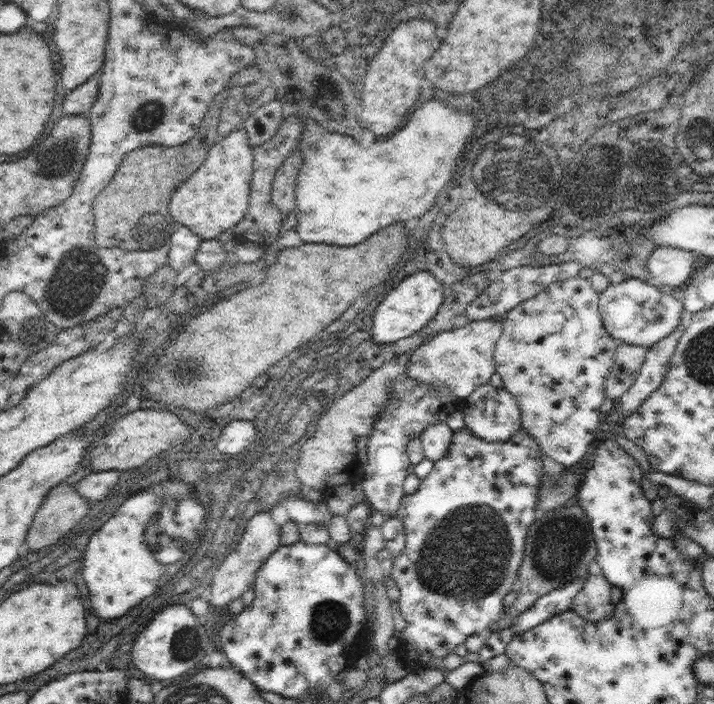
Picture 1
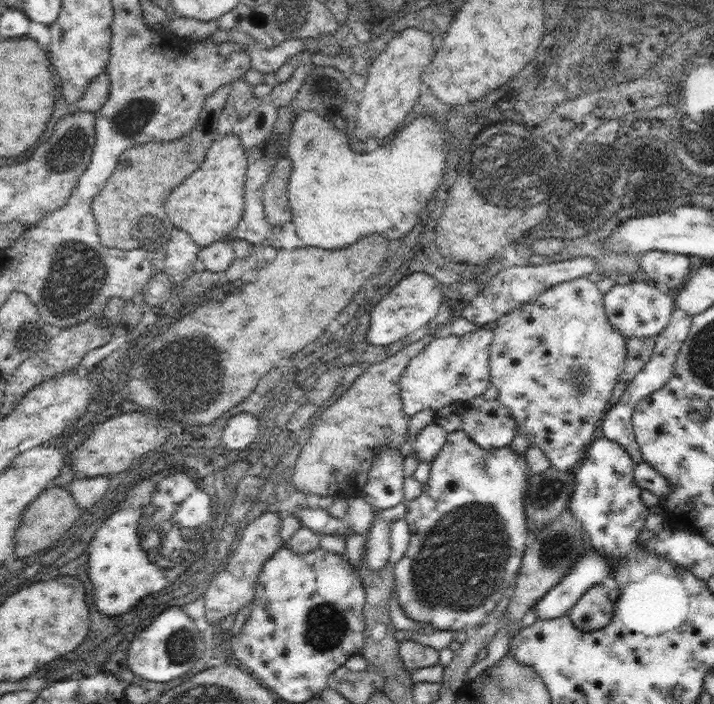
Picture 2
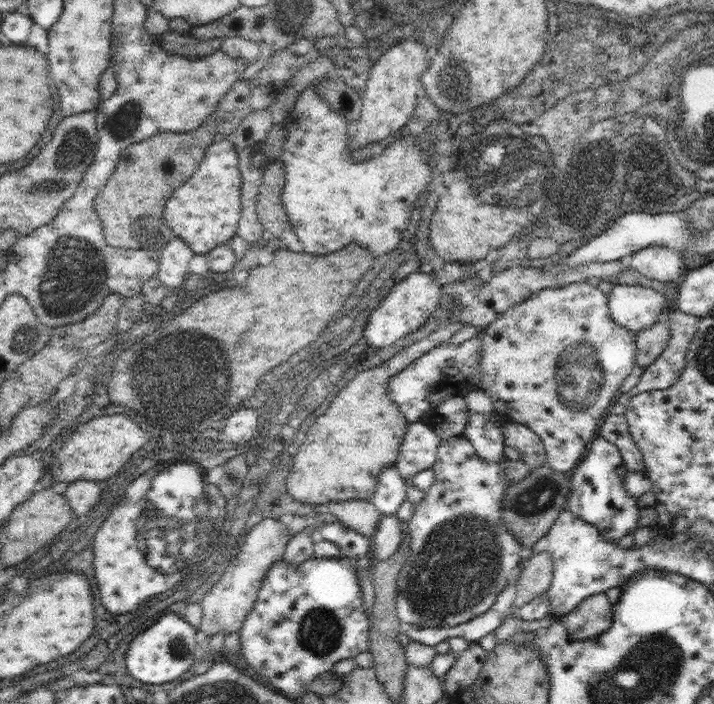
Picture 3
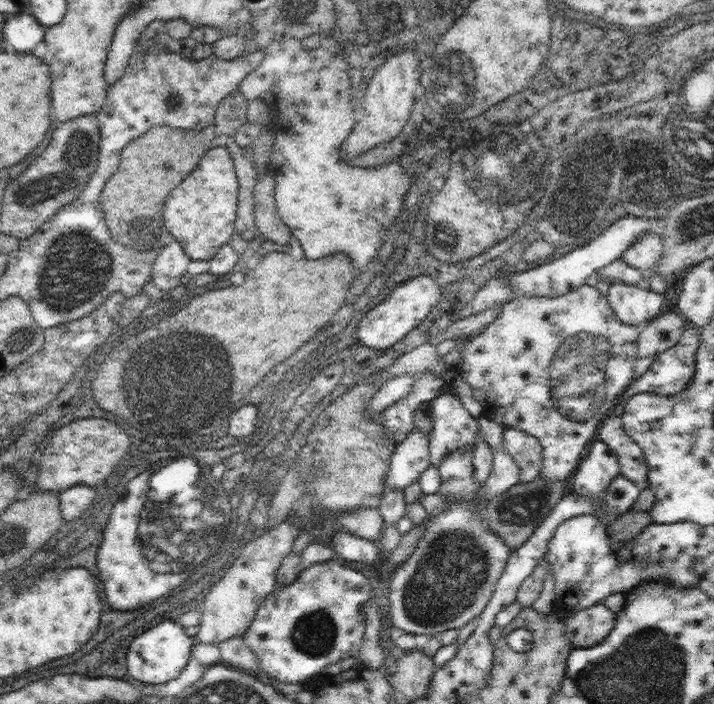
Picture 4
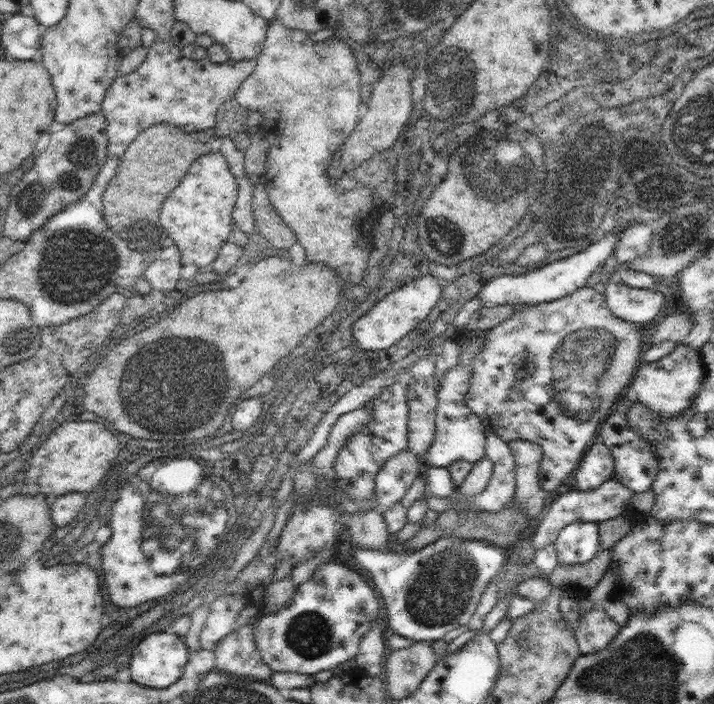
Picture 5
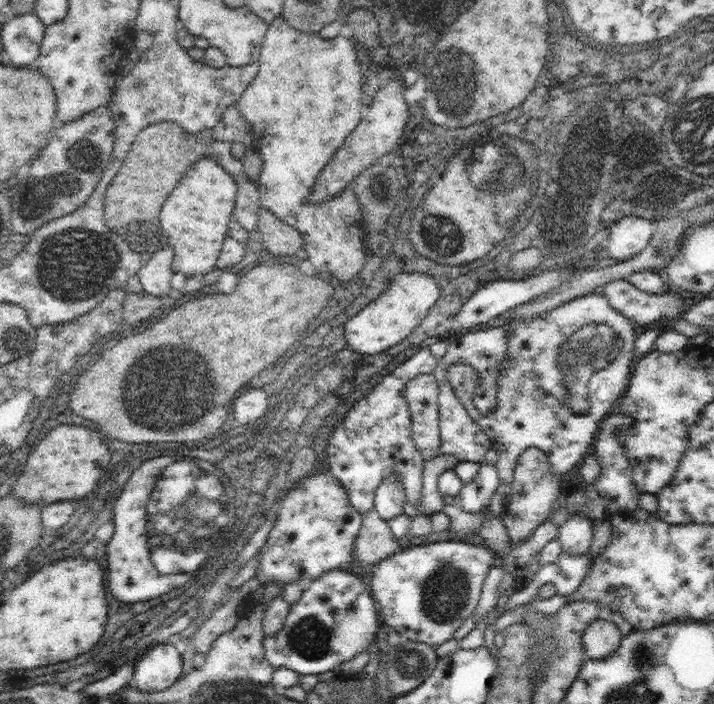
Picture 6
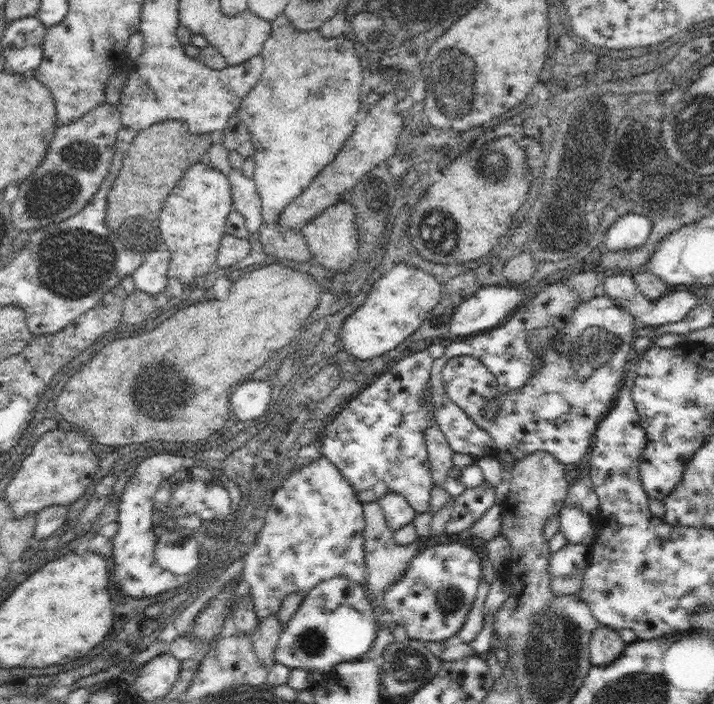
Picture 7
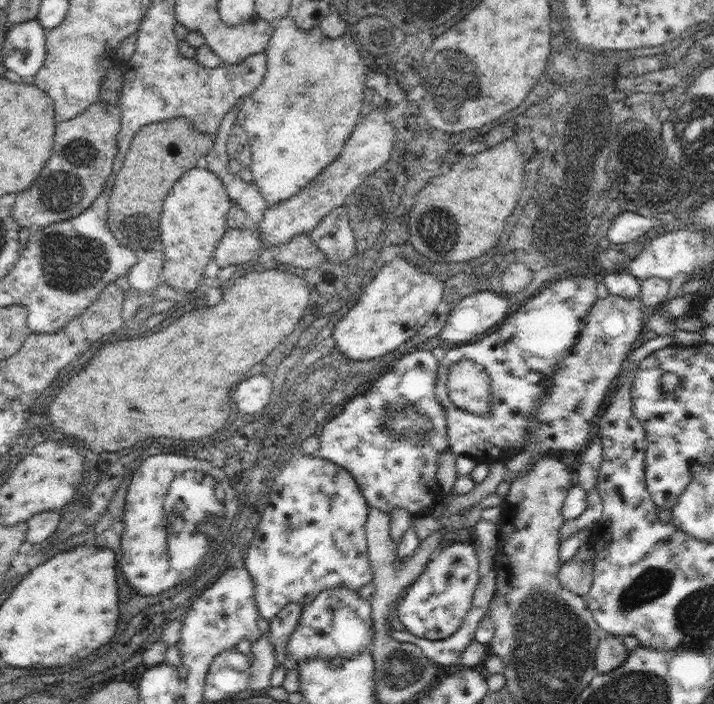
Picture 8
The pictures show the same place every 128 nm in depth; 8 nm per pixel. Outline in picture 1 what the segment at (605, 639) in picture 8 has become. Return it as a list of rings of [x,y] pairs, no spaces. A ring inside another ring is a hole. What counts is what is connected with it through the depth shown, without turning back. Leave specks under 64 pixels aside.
[[[587,575],[580,592],[571,602],[571,610],[590,622],[600,622],[615,613],[611,599],[611,582],[603,575]]]

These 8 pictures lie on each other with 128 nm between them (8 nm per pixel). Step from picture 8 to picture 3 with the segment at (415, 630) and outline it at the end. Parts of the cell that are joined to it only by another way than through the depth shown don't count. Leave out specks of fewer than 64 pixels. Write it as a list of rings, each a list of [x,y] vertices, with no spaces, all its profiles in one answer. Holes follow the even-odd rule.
[[[454,436],[448,438],[438,445],[437,448],[437,459],[432,467],[434,472],[434,482],[431,489],[425,493],[425,497],[422,502],[414,504],[415,511],[413,512],[412,518],[407,521],[408,533],[411,538],[410,552],[407,553],[405,563],[403,564],[402,570],[400,571],[397,580],[397,599],[395,602],[395,609],[398,618],[402,622],[408,624],[416,624],[416,626],[438,628],[441,626],[458,626],[463,622],[472,620],[479,614],[484,614],[494,604],[498,593],[500,593],[506,586],[506,578],[510,576],[510,572],[515,566],[520,566],[524,560],[520,558],[519,551],[521,550],[521,544],[515,536],[507,529],[504,524],[502,514],[502,503],[504,500],[505,490],[510,485],[509,480],[506,479],[506,467],[509,459],[505,456],[498,462],[486,462],[482,460],[472,443],[464,436]],[[340,521],[325,523],[316,529],[315,535],[336,543],[341,555],[350,560],[355,556],[359,559],[368,554],[368,537]]]

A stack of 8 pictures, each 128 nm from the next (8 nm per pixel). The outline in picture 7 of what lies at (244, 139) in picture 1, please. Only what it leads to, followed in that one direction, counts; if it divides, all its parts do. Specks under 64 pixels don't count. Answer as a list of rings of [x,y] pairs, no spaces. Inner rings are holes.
[[[206,159],[194,163],[168,194],[162,204],[160,228],[168,250],[167,276],[186,286],[195,285],[194,278],[208,273],[216,264],[220,242],[226,233],[224,224],[233,211],[230,180]]]

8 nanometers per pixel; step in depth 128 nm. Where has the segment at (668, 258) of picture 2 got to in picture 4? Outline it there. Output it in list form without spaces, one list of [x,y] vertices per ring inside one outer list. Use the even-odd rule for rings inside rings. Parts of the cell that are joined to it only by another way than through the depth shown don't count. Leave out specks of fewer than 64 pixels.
[[[648,231],[627,248],[624,252],[624,261],[647,273],[650,278],[656,278],[654,270],[656,270],[657,261],[662,258],[662,248],[664,245],[662,245],[660,233]]]

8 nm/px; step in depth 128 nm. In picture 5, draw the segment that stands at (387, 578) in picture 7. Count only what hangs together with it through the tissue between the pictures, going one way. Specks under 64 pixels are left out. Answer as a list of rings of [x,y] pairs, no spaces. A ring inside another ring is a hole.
[[[378,508],[350,514],[347,529],[355,546],[383,550],[383,545],[387,544],[389,530],[383,513]]]

